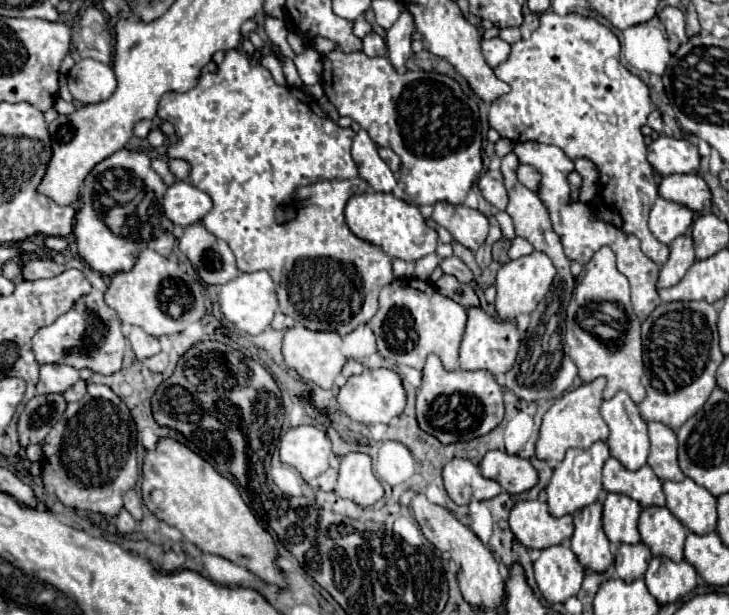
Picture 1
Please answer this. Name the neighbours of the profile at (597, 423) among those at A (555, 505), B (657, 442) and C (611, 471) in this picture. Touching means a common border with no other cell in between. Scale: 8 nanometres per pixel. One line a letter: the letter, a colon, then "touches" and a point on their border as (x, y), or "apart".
A: touches (580, 448)
B: apart
C: apart

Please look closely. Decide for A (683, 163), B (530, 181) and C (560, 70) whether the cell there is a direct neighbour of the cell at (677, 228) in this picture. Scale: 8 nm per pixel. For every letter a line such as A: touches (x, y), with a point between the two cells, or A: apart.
A: apart
B: apart
C: touches (649, 226)

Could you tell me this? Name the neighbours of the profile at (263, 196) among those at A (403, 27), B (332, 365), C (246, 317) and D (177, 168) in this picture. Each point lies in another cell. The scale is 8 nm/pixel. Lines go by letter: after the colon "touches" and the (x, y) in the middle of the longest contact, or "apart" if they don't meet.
A: apart
B: touches (322, 331)
C: touches (269, 275)
D: touches (185, 161)

